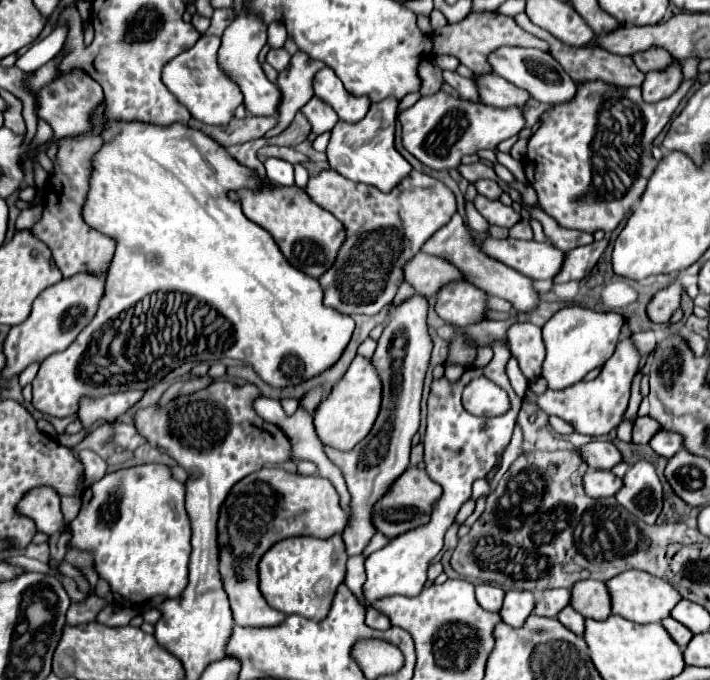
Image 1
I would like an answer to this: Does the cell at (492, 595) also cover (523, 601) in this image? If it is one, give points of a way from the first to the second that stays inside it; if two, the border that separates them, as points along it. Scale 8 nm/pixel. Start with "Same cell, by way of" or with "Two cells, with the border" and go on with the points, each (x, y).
Two cells, with the border (499, 612), (500, 608), (502, 608), (502, 604), (504, 601), (505, 591)

